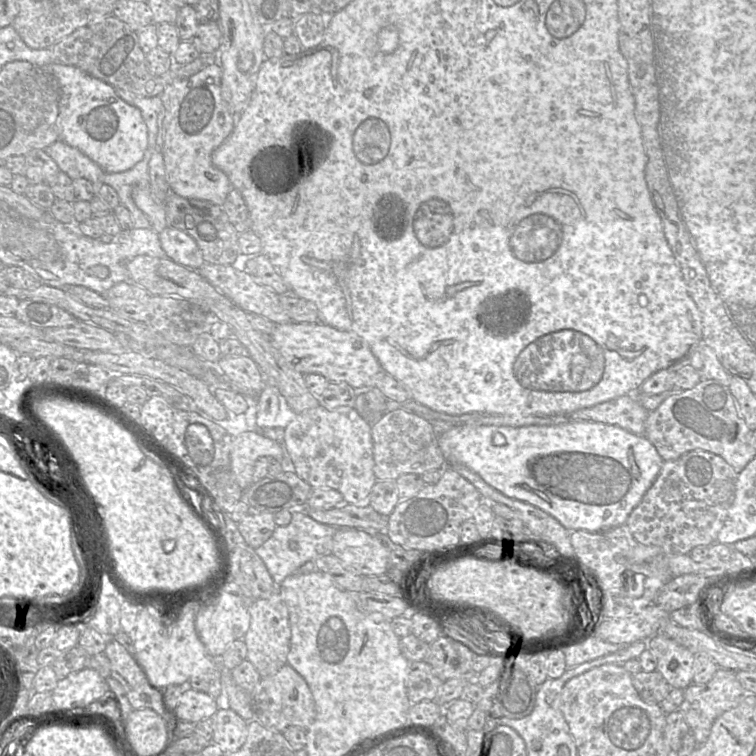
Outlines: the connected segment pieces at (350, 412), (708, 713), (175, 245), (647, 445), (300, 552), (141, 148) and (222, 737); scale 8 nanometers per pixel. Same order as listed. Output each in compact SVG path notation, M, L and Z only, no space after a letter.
M318 406L296 414L284 428L282 444L294 464L295 473L313 488L332 488L343 495L345 503L368 506L368 496L378 481L374 473L371 425L354 408L327 410Z
M718 668L714 676L707 683L692 683L684 689L684 700L679 711L681 711L690 730L695 735L697 747L706 741L714 721L725 711L736 706L747 695L748 691L738 682L736 672L725 668Z
M166 228L159 234L166 256L186 268L198 270L204 263L203 255L195 240L176 228Z
M595 421L520 427L465 424L438 434L446 465L464 465L503 495L548 513L569 531L607 531L625 524L658 476L664 460L645 435Z
M295 512L287 526L277 526L271 537L256 549L256 553L265 563L274 581L281 584L310 560L333 551L333 537L338 527L326 525L312 519L305 512Z
M51 63L39 67L47 67L60 84L60 140L79 149L108 173L125 172L143 159L148 148L148 129L137 107L121 99L113 86L75 66Z
M219 709L215 714L212 743L227 751L238 751L246 741L248 722L236 712Z

